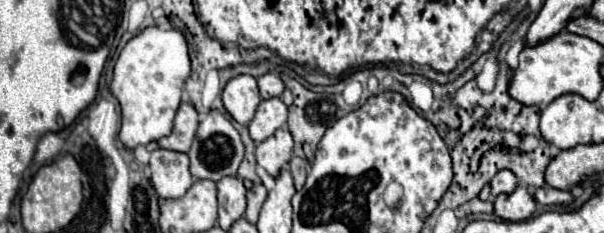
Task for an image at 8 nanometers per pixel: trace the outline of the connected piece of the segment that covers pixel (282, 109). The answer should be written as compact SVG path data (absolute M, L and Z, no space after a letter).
M278 97L262 101L258 105L254 119L248 125L252 141L260 143L260 141L268 139L270 135L274 135L274 131L278 131L286 125L286 117L288 117L288 107Z

